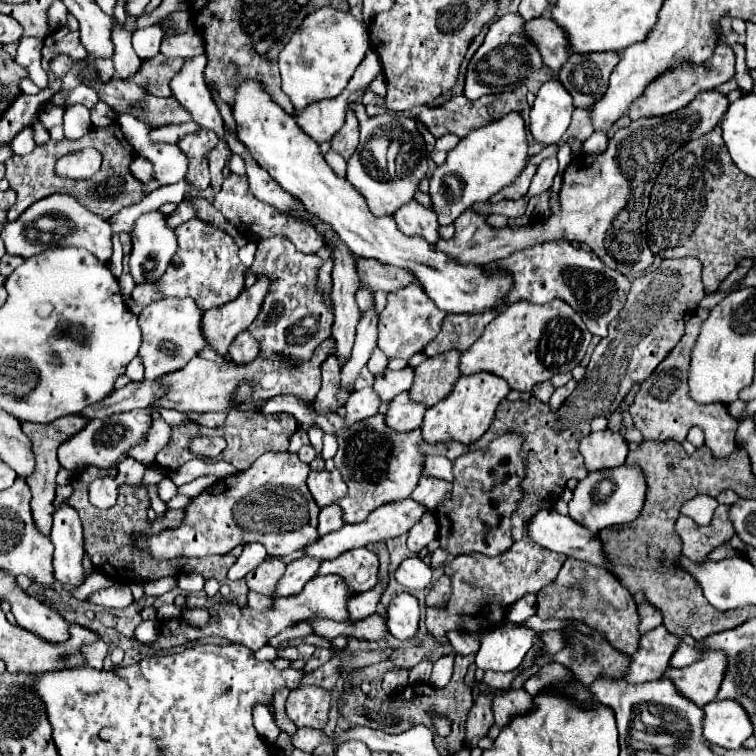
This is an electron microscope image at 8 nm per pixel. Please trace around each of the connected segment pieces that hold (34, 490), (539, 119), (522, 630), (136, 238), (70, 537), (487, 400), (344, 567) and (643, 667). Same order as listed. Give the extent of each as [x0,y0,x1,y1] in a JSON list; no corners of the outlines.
[[21,414,89,534],[529,78,573,146],[477,626,537,672],[129,210,177,284],[51,502,87,586],[421,374,509,446],[317,550,379,596],[625,626,679,684]]

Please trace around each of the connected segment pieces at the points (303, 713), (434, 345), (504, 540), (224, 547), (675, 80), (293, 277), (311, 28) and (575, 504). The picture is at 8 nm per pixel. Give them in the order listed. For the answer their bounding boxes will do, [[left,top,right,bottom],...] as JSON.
[[285,686,331,728],[423,310,495,358],[435,432,525,556],[139,452,319,560],[629,42,735,120],[251,236,333,362],[279,6,369,110],[569,464,647,532]]

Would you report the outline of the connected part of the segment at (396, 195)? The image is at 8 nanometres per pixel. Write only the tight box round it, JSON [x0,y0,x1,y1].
[347,104,427,216]

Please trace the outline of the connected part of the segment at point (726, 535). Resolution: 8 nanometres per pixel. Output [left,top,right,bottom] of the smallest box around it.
[675,506,733,564]

